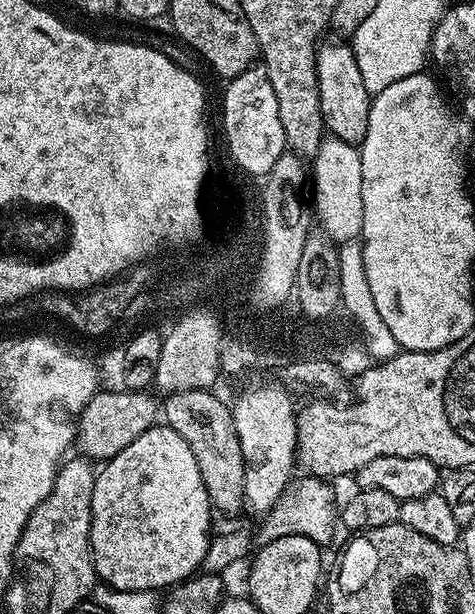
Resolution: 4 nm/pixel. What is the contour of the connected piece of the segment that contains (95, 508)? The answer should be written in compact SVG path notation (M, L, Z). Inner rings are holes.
M165 426L148 429L136 442L124 446L120 454L101 465L94 477L90 507L90 553L94 559L94 575L109 588L125 592L149 592L169 589L189 580L199 571L211 542L210 495L200 478L196 454L188 442Z

